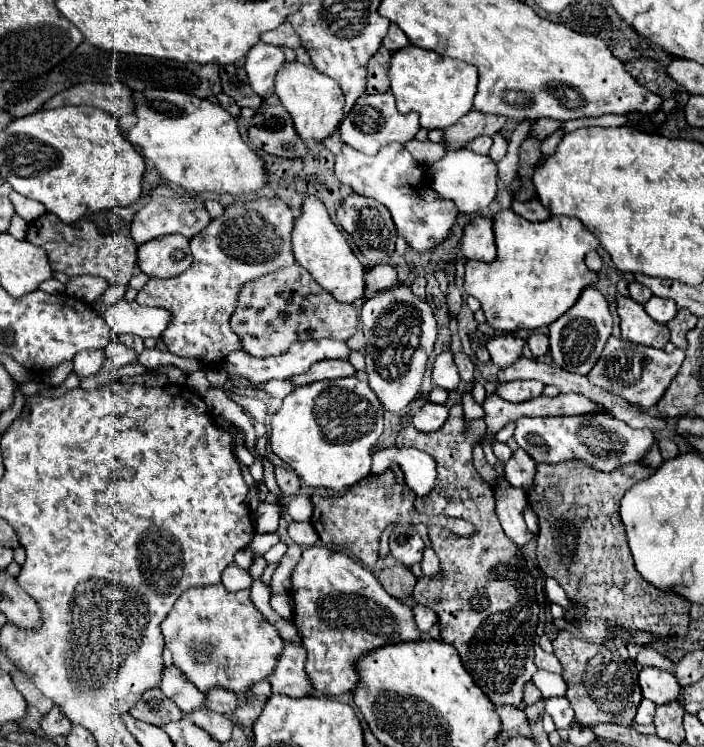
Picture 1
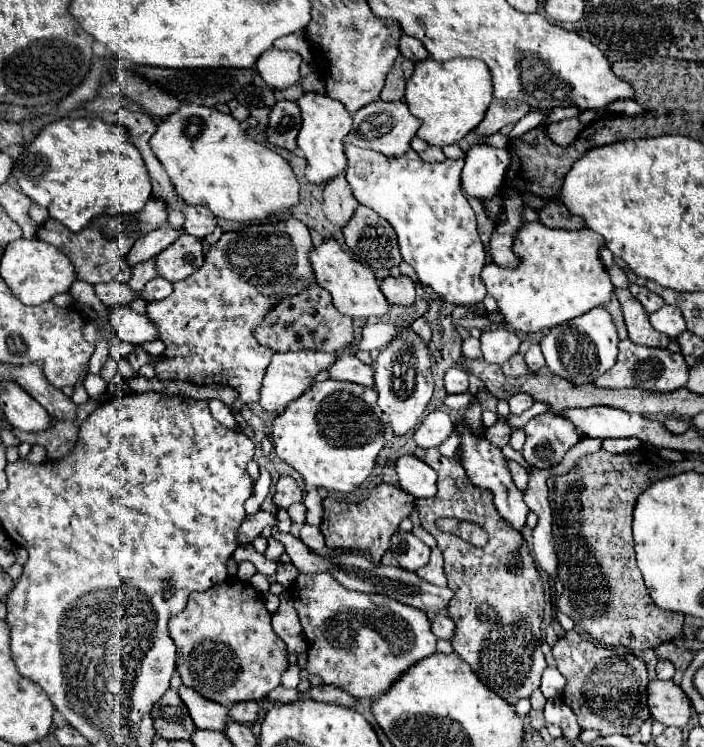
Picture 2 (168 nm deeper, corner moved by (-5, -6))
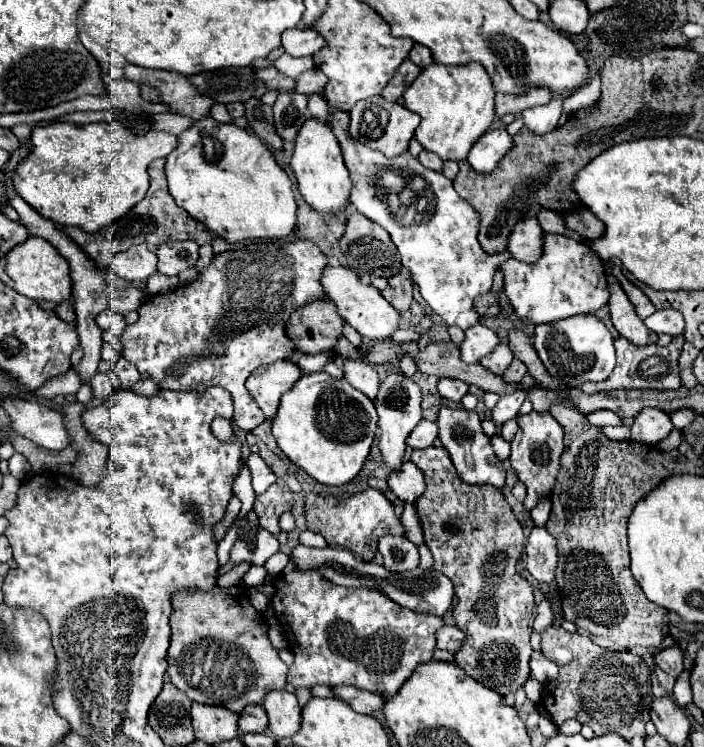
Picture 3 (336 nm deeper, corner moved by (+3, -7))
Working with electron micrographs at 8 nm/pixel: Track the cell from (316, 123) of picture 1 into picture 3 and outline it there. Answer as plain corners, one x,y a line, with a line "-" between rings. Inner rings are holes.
308,118
294,144
294,154
290,160
290,168
296,174
298,190
302,198
320,214
338,214
346,202
350,192
350,174
342,162
338,140
332,132
332,124
320,118

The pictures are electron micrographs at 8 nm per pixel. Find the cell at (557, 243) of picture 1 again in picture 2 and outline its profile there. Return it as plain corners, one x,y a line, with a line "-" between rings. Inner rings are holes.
524,223
514,243
514,253
522,263
516,269
488,263
482,269
482,281
488,287
488,295
498,301
500,313
514,331
546,331
580,317
594,307
610,303
614,285
600,261
598,249
602,245
602,237
592,229
564,231
550,229
542,223

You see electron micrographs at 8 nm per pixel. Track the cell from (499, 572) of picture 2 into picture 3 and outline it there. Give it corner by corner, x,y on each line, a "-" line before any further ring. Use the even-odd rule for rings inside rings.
422,448
414,450
410,458
426,476
426,492
414,502
426,546
434,556
434,570
448,576
454,584
456,604
452,608
454,624
464,632
464,644
460,650
454,652
454,662
474,680
484,684
486,688
498,692
500,696
514,694
522,688
530,676
530,624
534,620
534,594
530,582
518,572
518,564
522,558
524,548
524,532
520,522
514,518
508,502
504,500
502,492
496,488
484,486
470,486
462,482
450,462
450,456
444,448
-
446,524
458,528
458,534
446,532

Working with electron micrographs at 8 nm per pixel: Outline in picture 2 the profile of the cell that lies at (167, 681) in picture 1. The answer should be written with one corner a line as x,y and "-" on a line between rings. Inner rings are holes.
184,685
178,689
178,693
186,703
190,717
198,729
224,731
226,723
230,721
228,707
222,707
220,703
210,703
210,699
202,699
202,695
198,695
194,689
188,689

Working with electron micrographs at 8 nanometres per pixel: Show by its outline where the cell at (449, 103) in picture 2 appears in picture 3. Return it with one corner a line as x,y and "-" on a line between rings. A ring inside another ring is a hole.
434,62
422,68
420,76
404,90
402,98
404,106
422,118
414,138
442,160
464,160
472,144
494,120
494,90
490,76
478,62
460,66
444,66

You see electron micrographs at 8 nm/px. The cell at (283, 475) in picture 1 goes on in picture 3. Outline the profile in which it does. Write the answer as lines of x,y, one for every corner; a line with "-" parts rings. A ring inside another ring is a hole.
272,484
266,490
266,494
262,494
262,496
256,498
254,512
258,514
258,520
260,520
260,526
262,528
266,528
272,534
278,534
280,532
278,518
280,518
282,512
290,510
292,504
294,504
292,492
280,488
278,484

